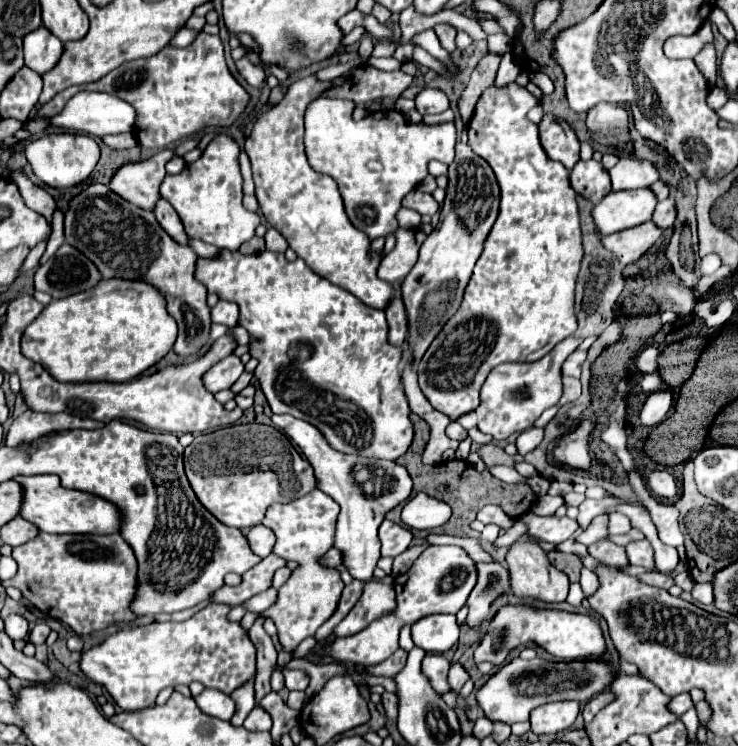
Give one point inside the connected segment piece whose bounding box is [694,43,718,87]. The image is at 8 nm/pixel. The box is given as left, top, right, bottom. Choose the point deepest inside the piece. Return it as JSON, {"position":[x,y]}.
{"position":[706,59]}

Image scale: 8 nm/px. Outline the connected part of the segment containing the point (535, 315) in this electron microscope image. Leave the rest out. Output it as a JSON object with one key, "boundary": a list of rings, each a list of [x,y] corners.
{"boundary":[[[508,83],[506,87],[498,87],[498,85],[490,85],[478,99],[474,115],[468,123],[468,145],[472,147],[472,151],[476,155],[480,155],[482,159],[488,161],[488,165],[492,167],[498,185],[500,185],[500,213],[498,219],[490,231],[490,237],[486,237],[484,243],[484,251],[480,255],[480,259],[476,261],[474,273],[470,277],[470,283],[464,291],[464,301],[460,305],[460,309],[456,311],[456,315],[442,327],[442,331],[438,333],[438,337],[432,341],[432,345],[428,347],[426,355],[422,357],[420,365],[418,365],[418,381],[420,381],[420,389],[426,395],[426,399],[442,413],[450,415],[450,419],[458,419],[460,415],[474,411],[480,403],[480,387],[486,381],[488,373],[500,365],[500,363],[508,363],[508,361],[538,361],[542,359],[552,347],[556,347],[562,339],[574,335],[576,331],[576,317],[574,317],[574,285],[576,285],[576,275],[580,269],[580,261],[582,261],[582,235],[580,235],[580,219],[578,219],[578,205],[576,205],[576,193],[568,183],[568,169],[546,157],[540,139],[538,139],[538,125],[534,125],[532,121],[528,121],[526,113],[530,111],[530,105],[520,99],[520,97],[534,97],[526,91],[526,87],[518,85],[518,83]]]}

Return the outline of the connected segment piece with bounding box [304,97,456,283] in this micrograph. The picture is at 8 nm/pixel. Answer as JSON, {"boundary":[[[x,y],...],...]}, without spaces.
{"boundary":[[[328,97],[314,99],[306,107],[304,115],[306,155],[314,171],[326,173],[338,183],[346,215],[356,229],[364,231],[370,239],[394,237],[396,231],[395,247],[382,259],[377,271],[380,279],[394,283],[410,273],[416,263],[418,249],[426,239],[426,233],[420,229],[398,229],[396,213],[400,209],[400,201],[428,175],[426,167],[432,159],[446,165],[454,161],[456,129],[452,121],[436,125],[410,123],[394,109],[376,111],[362,121],[354,121],[352,109],[352,101]]]}

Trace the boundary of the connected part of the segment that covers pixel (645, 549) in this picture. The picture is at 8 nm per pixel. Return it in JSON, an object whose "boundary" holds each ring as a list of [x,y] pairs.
{"boundary":[[[646,539],[634,541],[634,543],[630,543],[625,549],[630,565],[640,565],[640,567],[657,571],[654,557],[652,557],[652,547],[650,547],[650,543]]]}

